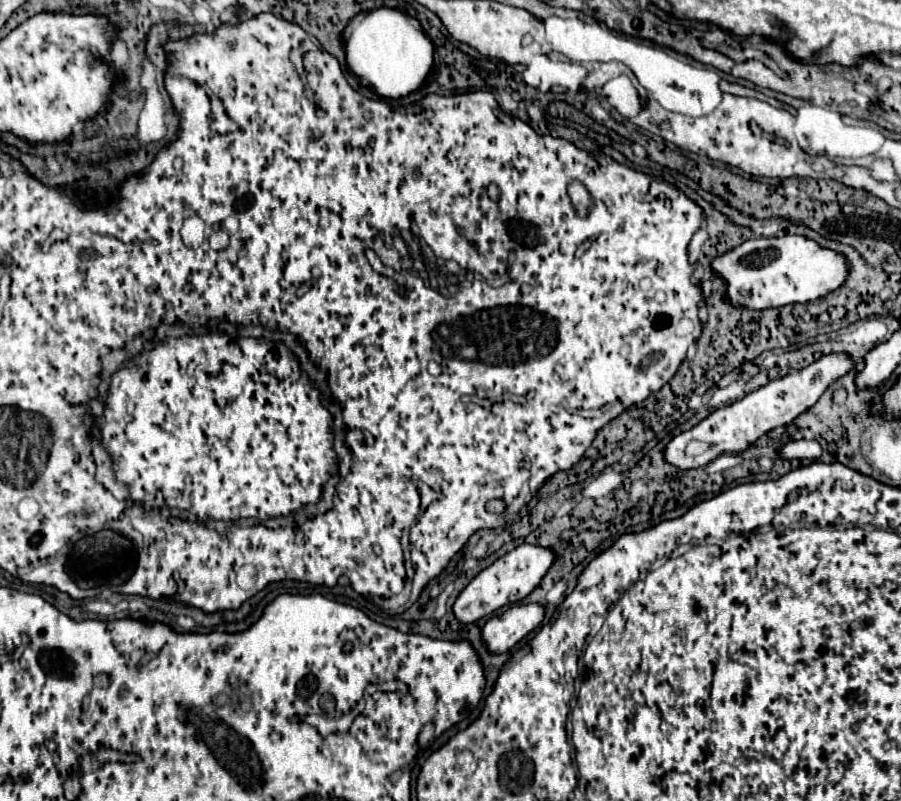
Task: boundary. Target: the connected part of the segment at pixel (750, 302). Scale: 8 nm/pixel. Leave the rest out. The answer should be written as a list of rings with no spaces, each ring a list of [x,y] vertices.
[[[802,235],[760,237],[744,241],[732,251],[716,257],[712,275],[726,283],[726,301],[738,309],[770,309],[790,303],[808,303],[838,289],[848,271],[842,255],[818,247]]]

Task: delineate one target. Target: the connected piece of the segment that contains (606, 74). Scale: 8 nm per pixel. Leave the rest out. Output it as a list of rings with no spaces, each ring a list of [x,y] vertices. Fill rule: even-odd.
[[[596,61],[596,63],[586,63],[584,67],[588,69],[588,77],[582,83],[582,87],[586,91],[602,87],[608,79],[618,77],[620,73],[624,73],[624,75],[630,73],[630,69],[624,63],[616,63],[616,61],[612,61],[612,63],[600,63],[600,61]]]

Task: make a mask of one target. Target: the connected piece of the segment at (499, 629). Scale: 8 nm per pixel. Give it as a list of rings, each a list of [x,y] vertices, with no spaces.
[[[512,605],[500,615],[494,615],[482,627],[482,643],[490,653],[506,653],[522,637],[534,631],[544,619],[544,607],[530,605]]]

